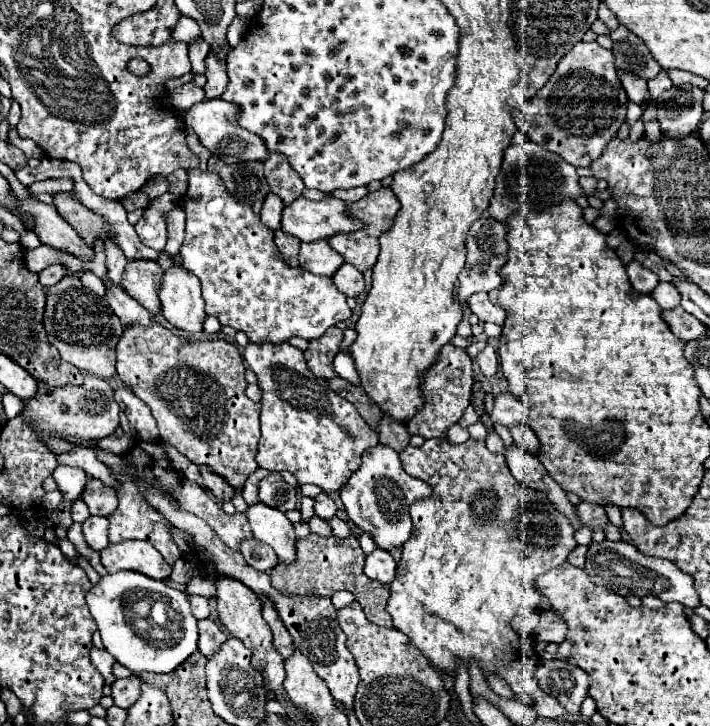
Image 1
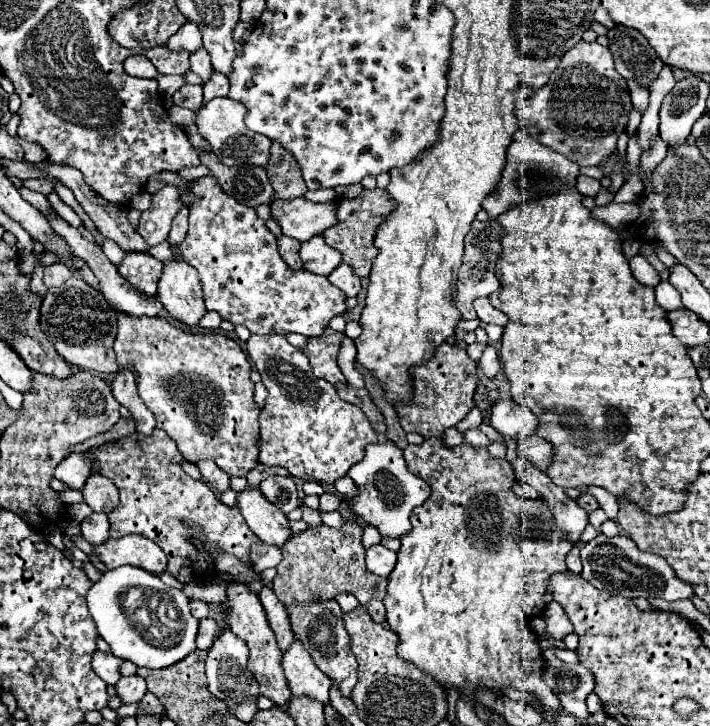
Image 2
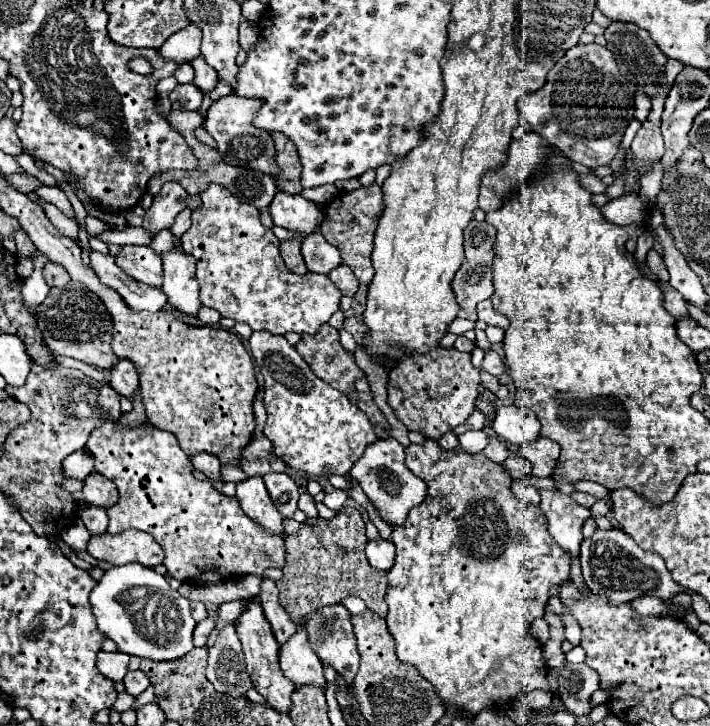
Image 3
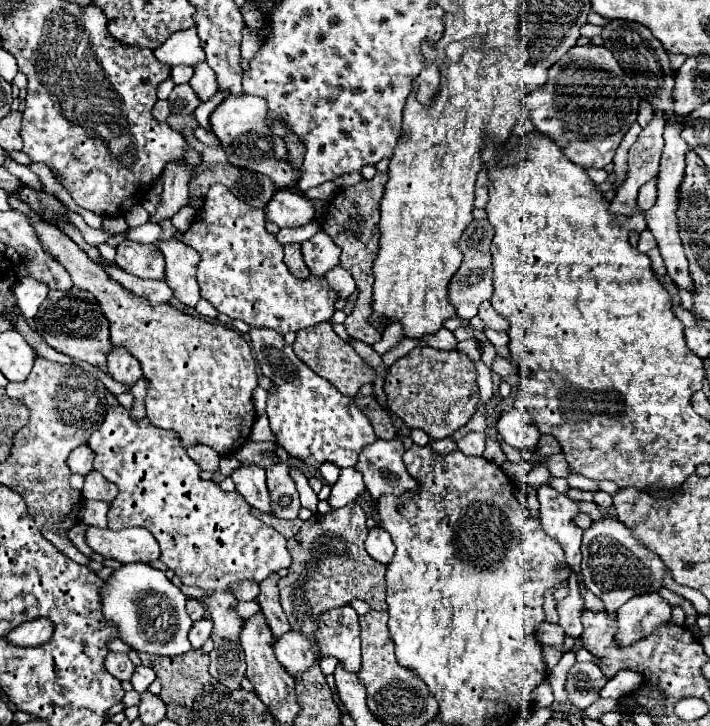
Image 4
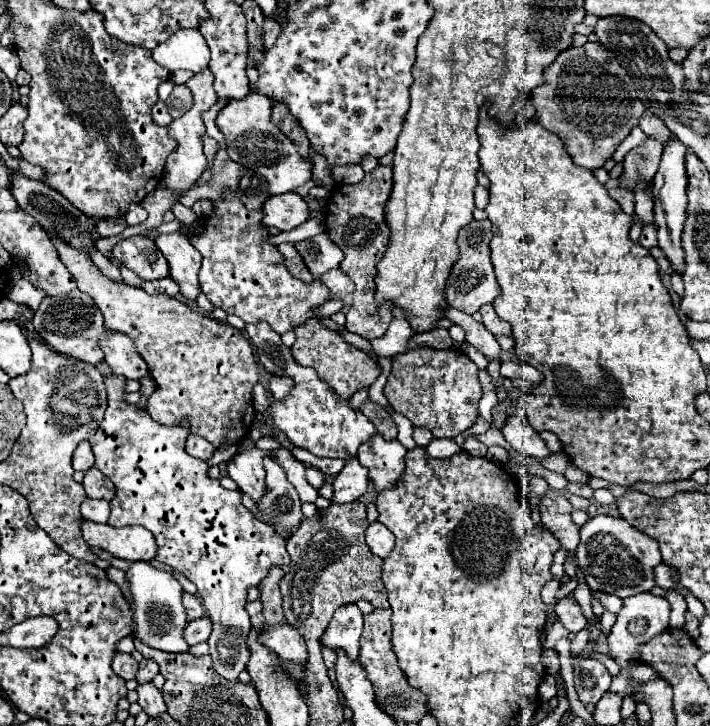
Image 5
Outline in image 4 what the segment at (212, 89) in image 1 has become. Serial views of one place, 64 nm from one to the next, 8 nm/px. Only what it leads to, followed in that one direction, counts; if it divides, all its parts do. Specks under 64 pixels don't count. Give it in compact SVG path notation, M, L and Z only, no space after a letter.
M216 92L216 96L214 96L212 100L200 104L200 106L196 108L194 116L196 116L198 124L200 124L202 128L206 128L208 132L212 132L212 130L210 130L210 116L212 116L212 110L216 110L216 108L220 106L220 102L222 102L226 96L228 96L228 92Z

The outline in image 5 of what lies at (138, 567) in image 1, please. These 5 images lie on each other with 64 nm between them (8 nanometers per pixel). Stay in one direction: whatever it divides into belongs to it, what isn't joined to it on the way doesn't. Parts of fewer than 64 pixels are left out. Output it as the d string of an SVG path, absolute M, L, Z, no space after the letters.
M82 522L82 536L90 546L100 546L122 560L152 560L156 556L154 536L144 526L112 528L110 524Z

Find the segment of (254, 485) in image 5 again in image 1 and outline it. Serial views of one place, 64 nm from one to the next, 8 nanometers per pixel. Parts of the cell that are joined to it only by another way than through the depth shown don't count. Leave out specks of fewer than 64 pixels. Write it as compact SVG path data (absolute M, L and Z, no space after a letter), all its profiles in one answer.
M256 502L248 506L246 518L250 522L254 538L272 546L280 562L292 562L296 558L294 556L294 542L296 542L294 528L284 512L280 512L278 508L266 506L262 502Z

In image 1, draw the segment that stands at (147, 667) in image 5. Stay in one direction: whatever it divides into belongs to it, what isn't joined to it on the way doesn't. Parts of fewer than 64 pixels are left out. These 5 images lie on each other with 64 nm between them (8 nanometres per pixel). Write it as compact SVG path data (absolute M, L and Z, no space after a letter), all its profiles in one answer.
M138 676L116 680L112 684L114 704L120 708L130 708L140 698L140 684L142 684L142 680Z

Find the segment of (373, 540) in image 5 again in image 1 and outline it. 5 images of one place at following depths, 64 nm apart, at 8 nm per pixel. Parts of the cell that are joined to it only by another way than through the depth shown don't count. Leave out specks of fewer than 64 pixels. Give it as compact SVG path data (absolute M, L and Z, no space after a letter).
M376 548L372 554L366 556L364 572L372 580L378 580L382 584L390 584L392 578L394 578L394 572L396 572L396 560L392 558L390 552Z

